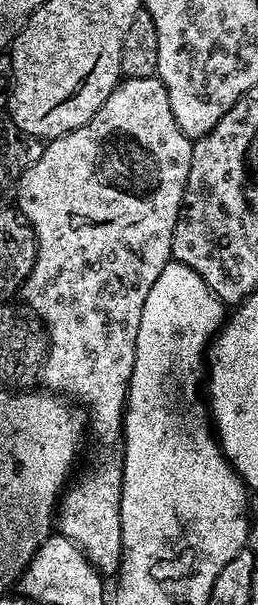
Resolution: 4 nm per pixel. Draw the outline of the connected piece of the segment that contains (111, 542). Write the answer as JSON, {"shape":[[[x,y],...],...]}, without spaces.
{"shape":[[[157,75],[131,80],[123,79],[112,90],[112,94],[108,94],[100,110],[96,110],[96,114],[87,124],[71,132],[65,132],[63,136],[53,137],[43,147],[38,161],[18,179],[16,185],[16,193],[18,192],[16,207],[30,223],[30,229],[33,230],[38,242],[36,262],[32,266],[32,274],[28,274],[28,278],[21,286],[20,296],[25,307],[38,313],[39,318],[46,325],[46,336],[50,340],[50,348],[46,352],[46,361],[42,367],[40,380],[49,391],[73,398],[81,405],[88,417],[89,435],[90,432],[94,435],[94,461],[91,462],[87,472],[79,471],[73,477],[69,487],[63,491],[56,505],[56,528],[61,535],[67,536],[86,555],[91,566],[106,578],[113,577],[122,564],[122,527],[120,526],[122,461],[118,447],[122,440],[122,417],[126,410],[126,395],[130,389],[132,366],[136,362],[136,333],[140,330],[140,314],[144,314],[144,298],[148,298],[148,290],[152,290],[156,278],[160,278],[160,270],[164,270],[164,266],[172,259],[170,255],[172,234],[176,230],[176,222],[182,209],[193,149],[194,145],[190,137],[184,134],[184,130],[180,130],[180,126],[176,126],[176,118],[172,115],[172,102],[168,102],[168,90]]]}

